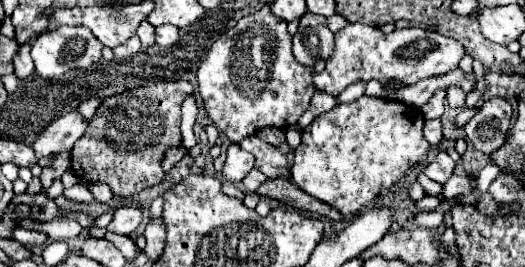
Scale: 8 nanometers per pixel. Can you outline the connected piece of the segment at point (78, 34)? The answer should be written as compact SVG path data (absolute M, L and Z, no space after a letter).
M58 28L56 32L40 34L32 42L34 72L40 78L58 78L72 68L90 68L102 58L102 44L86 28Z

